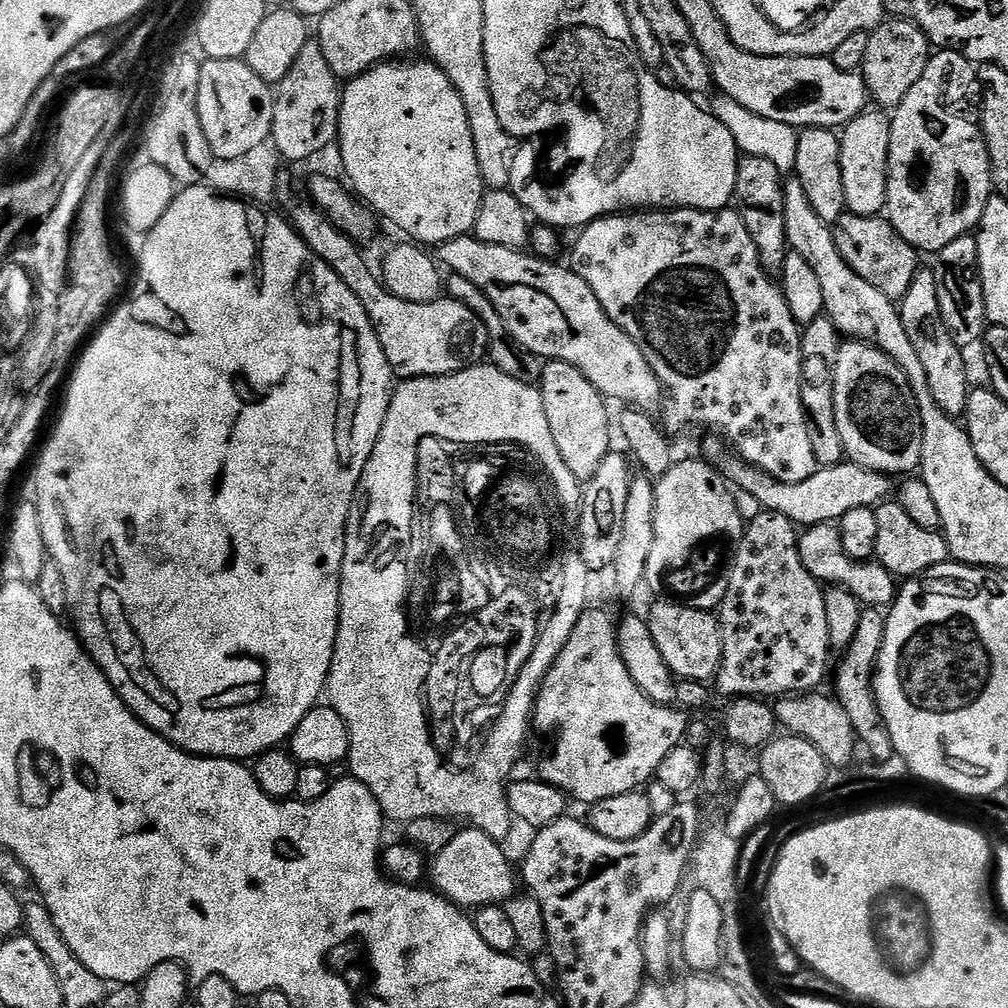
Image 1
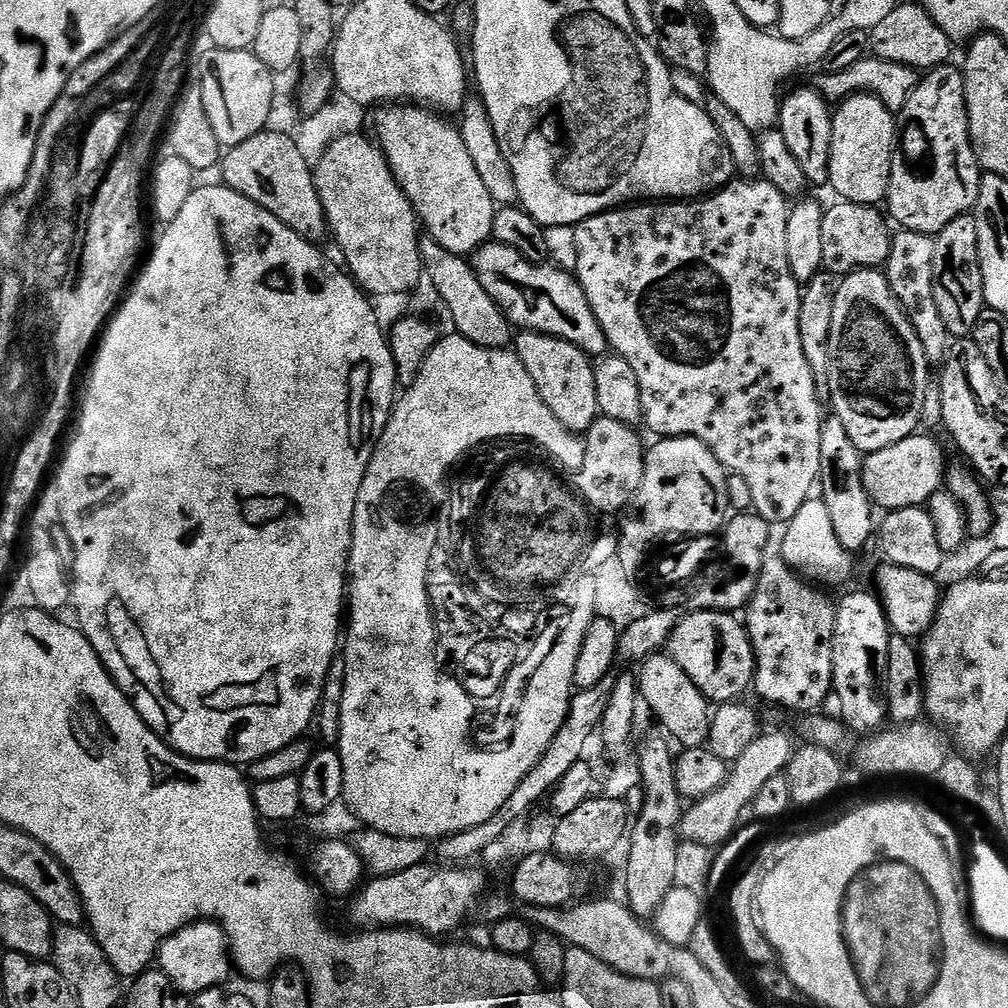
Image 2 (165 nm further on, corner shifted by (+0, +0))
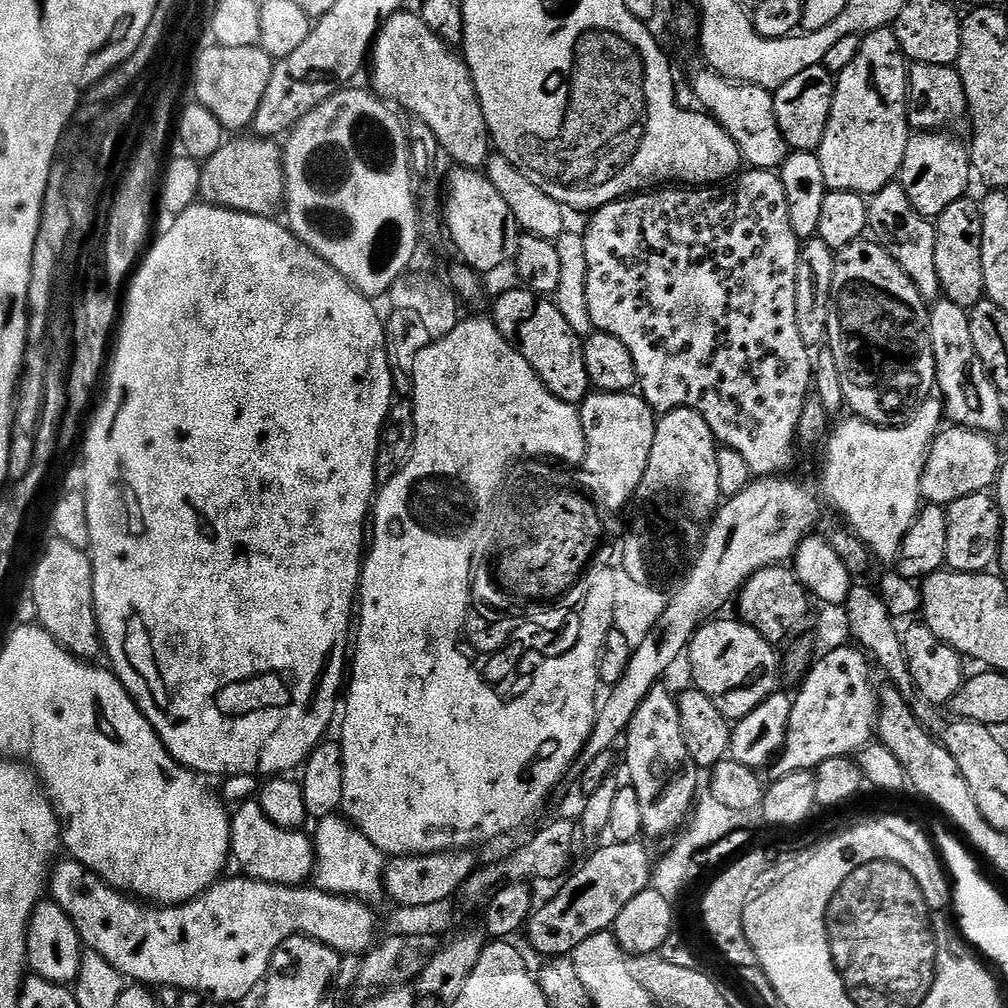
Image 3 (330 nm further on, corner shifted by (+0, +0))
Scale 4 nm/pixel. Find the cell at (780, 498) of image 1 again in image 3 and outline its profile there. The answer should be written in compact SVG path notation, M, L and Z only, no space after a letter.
M948 426L937 432L922 474L921 497L927 503L947 506L966 498L966 494L988 492L996 483L1002 459L999 446L992 440L989 433L975 432L973 428Z

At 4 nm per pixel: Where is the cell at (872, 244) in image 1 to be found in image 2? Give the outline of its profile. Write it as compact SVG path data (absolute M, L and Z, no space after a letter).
M836 202L833 208L825 207L822 218L824 268L837 278L843 278L862 268L883 269L892 249L892 236L888 232L887 223L889 221L885 213L876 206Z

